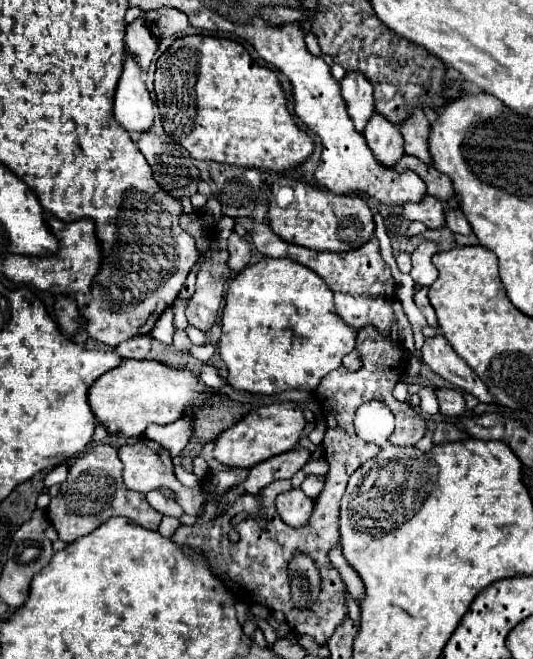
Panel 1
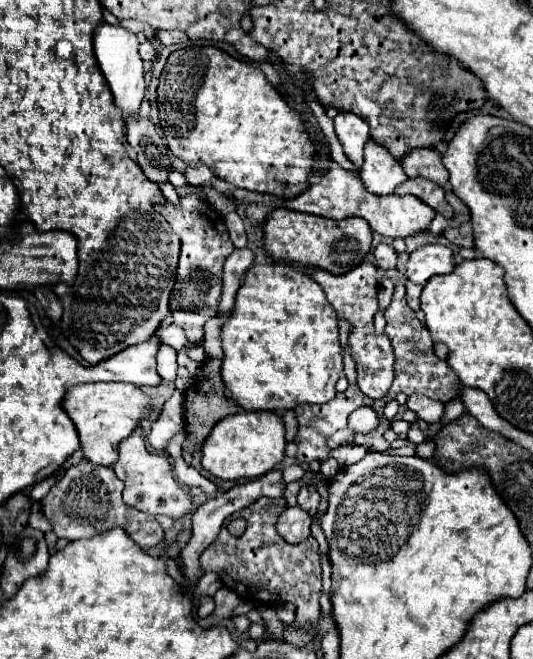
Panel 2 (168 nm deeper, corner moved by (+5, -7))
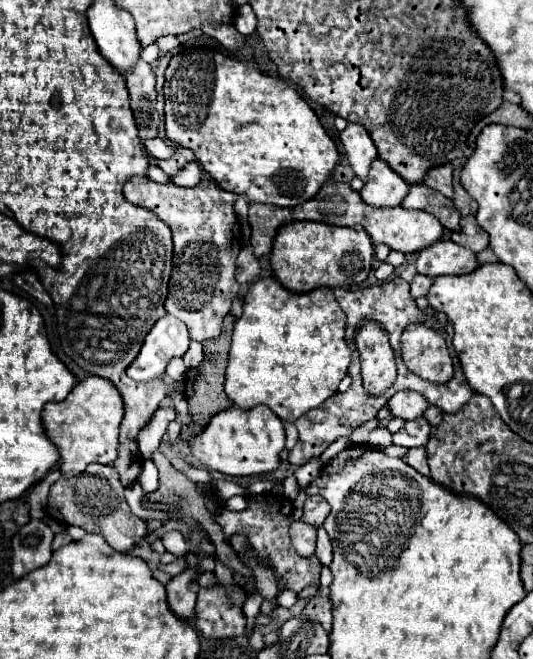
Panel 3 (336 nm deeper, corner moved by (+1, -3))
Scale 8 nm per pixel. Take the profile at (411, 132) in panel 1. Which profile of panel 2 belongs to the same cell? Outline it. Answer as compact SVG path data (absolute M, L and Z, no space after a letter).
M429 149L413 151L413 155L405 157L405 163L401 163L401 167L405 169L407 177L411 177L411 179L423 177L423 179L437 183L439 187L445 187L449 181L449 173L437 151L429 151Z

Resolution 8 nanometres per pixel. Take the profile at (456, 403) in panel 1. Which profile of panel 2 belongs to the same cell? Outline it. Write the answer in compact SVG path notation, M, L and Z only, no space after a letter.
M411 395L407 399L407 407L411 411L415 411L417 417L427 421L427 423L439 423L439 419L443 415L443 409L445 409L439 401L433 401L433 399L425 397L425 395Z

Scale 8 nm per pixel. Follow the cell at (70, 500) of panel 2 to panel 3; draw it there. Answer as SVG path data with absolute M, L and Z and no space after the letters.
M107 467L107 477L87 471L73 477L61 477L53 483L49 493L49 515L55 519L61 517L61 521L67 525L83 527L87 533L97 533L111 547L125 553L147 537L147 521L131 513L123 491L125 489L113 467Z

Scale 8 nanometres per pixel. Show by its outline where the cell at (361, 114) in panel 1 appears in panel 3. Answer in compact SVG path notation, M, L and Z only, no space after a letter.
M347 123L347 127L341 131L341 143L345 147L349 165L353 167L355 175L365 181L369 165L377 157L377 147L373 147L369 133L359 123Z

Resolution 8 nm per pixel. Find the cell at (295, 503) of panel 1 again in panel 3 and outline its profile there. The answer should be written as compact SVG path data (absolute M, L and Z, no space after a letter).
M293 519L289 527L291 543L299 555L313 555L315 553L315 539L317 539L317 529L305 525L303 519Z

